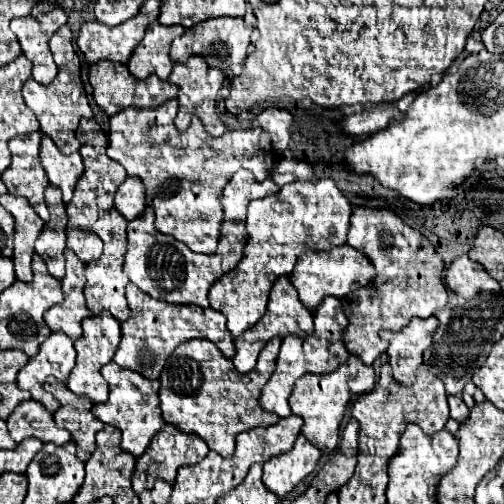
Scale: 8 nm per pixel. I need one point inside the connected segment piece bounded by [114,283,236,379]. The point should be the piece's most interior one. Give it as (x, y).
(154, 329)

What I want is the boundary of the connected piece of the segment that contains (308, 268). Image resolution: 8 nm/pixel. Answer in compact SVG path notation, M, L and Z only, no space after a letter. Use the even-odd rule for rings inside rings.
M338 245L338 247L330 247L328 251L300 253L290 279L300 295L300 301L308 309L316 309L326 295L334 295L342 299L344 295L352 293L354 289L372 285L372 275L376 275L376 269L362 251L356 251L354 247L348 247L348 245Z

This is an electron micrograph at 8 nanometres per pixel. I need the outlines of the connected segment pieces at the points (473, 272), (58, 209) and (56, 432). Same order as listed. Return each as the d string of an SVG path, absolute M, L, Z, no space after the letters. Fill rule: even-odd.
M468 255L456 257L452 261L452 265L446 271L446 283L456 295L464 299L474 299L484 291L498 291L498 283L488 277L480 263L468 259ZM456 285L458 289L454 289Z
M54 185L46 187L46 205L50 211L50 221L44 225L36 241L36 253L46 261L50 275L56 279L64 277L64 249L66 249L66 207L62 203L60 189Z
M34 399L24 401L14 409L14 413L8 417L8 431L16 443L20 443L26 437L36 437L44 443L64 445L72 439L68 435L68 429L58 427L52 413L48 413Z

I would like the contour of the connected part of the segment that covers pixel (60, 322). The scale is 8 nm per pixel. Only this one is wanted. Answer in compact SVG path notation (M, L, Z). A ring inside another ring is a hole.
M72 295L72 297L66 297L66 301L58 303L56 307L50 307L44 313L44 323L50 327L50 331L64 331L70 339L76 341L82 335L84 317L90 317L84 297Z

